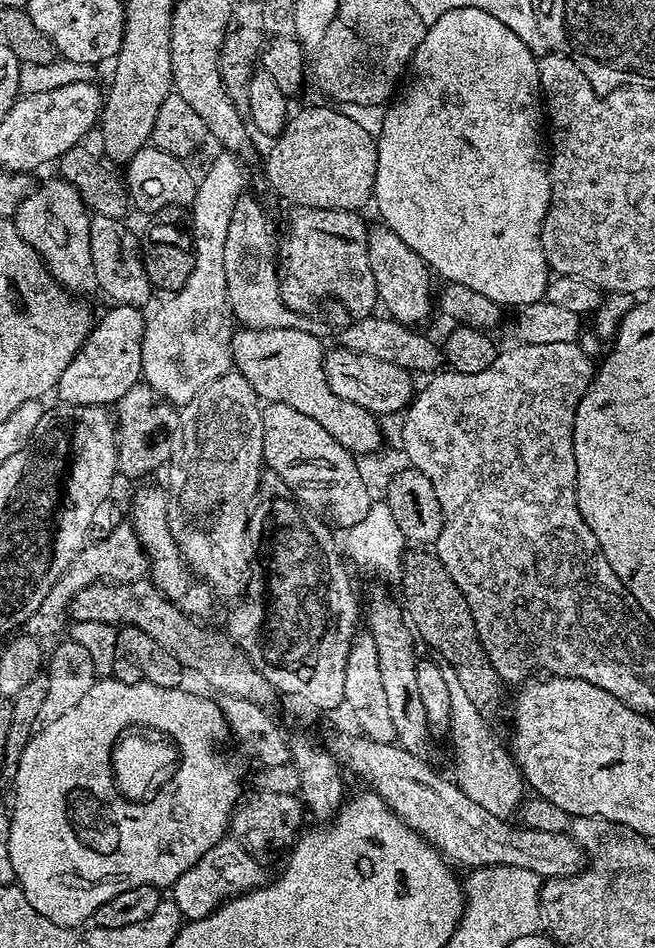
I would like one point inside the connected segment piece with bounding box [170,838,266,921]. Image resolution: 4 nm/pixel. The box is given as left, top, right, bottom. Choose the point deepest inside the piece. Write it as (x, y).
(226, 870)

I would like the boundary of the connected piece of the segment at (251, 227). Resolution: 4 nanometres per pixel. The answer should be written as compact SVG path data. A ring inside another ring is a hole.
M245 192L237 198L235 217L239 220L230 228L225 247L226 284L235 321L248 328L300 330L321 340L333 337L336 326L330 321L310 312L290 310L282 302L276 240L268 233L268 220L259 202L250 194Z

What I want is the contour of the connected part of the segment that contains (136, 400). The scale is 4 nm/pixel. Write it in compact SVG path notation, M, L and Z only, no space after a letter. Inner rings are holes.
M137 382L114 405L116 422L116 462L118 472L124 476L144 476L155 468L163 469L171 461L180 439L180 412L177 406L164 399L145 382Z

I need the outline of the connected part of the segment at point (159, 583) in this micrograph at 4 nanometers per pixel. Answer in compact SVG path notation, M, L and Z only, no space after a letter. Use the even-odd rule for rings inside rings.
M148 484L136 492L132 500L132 529L138 534L140 544L146 549L150 557L150 579L169 600L177 604L183 612L200 614L212 608L214 593L210 585L203 579L197 578L188 561L180 552L180 547L174 542L174 534L170 530L168 521L168 505L170 497L163 487L155 488Z

